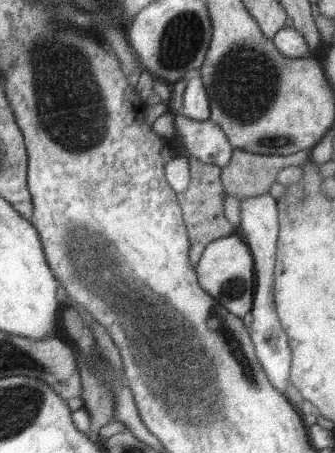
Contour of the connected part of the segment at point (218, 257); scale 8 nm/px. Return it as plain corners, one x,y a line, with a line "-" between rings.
234,233
208,243
195,269
199,285
234,316
242,318
251,311
256,283
255,266
253,254
241,234

